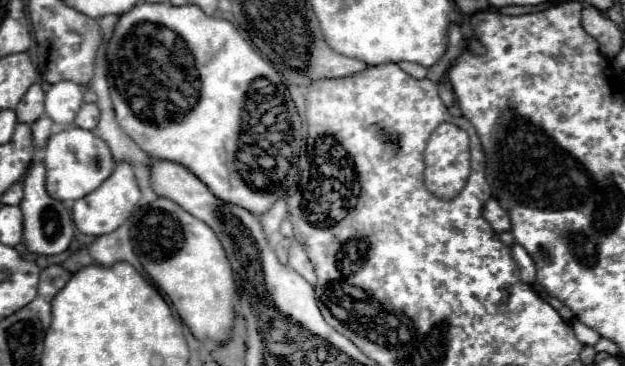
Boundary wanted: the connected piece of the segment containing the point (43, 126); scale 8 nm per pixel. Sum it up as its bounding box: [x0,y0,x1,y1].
[31,117,53,149]

